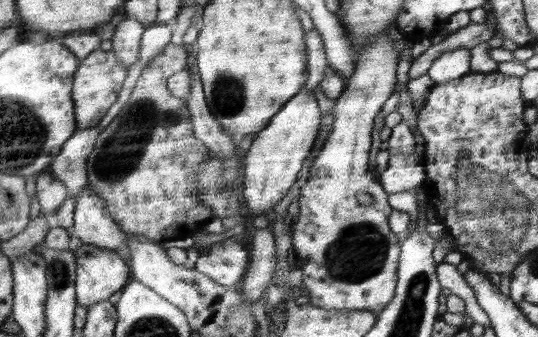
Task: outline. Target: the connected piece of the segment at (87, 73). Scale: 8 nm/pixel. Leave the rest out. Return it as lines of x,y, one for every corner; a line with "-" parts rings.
102,49
96,50
81,61
74,85
77,122
80,129
98,127
100,125
104,116
108,114
108,110
118,102
129,72
126,62
120,62
117,53
113,52
113,50
110,52

